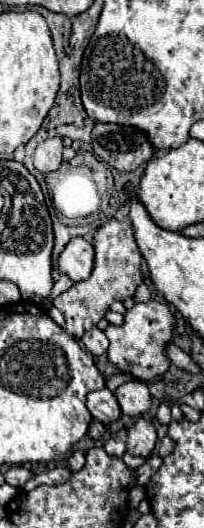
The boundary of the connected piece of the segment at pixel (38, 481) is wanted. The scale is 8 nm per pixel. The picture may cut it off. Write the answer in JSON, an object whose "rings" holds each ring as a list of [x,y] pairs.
{"rings":[[[59,465],[47,472],[34,476],[34,478],[30,479],[25,484],[24,488],[21,489],[20,491],[28,492],[42,484],[45,484],[45,485],[62,484],[67,482],[71,476],[72,476],[72,473],[67,467]]]}

